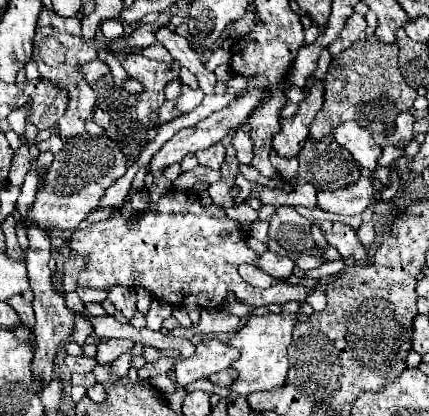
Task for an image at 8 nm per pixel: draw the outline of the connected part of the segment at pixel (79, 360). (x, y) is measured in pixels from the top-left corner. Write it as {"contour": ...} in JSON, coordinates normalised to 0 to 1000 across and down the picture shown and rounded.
{"contour":[[[154,853],[149,858],[149,873],[154,882],[168,892],[168,897],[210,897],[214,882],[224,877],[224,863],[219,858],[172,858],[172,853]]]}

